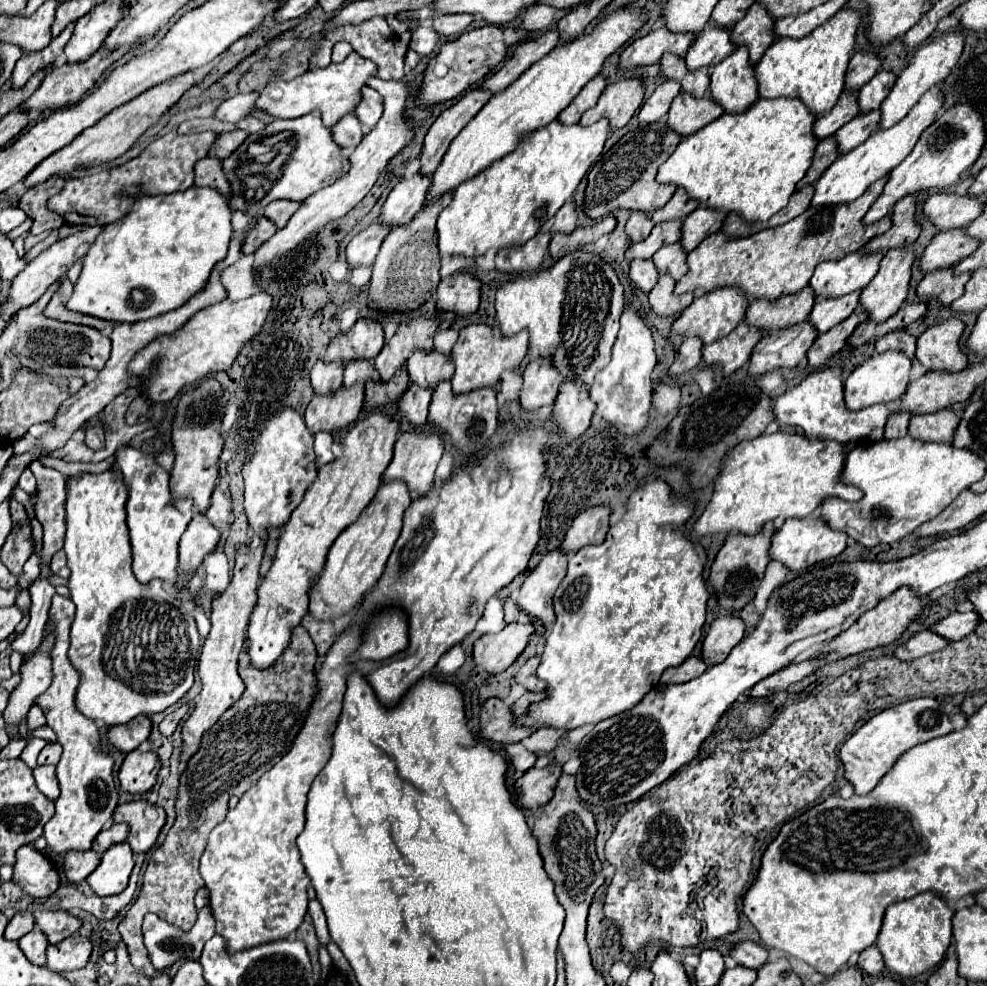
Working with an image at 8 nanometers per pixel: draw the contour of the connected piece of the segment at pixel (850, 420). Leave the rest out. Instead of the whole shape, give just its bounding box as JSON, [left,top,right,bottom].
[775,365,891,443]

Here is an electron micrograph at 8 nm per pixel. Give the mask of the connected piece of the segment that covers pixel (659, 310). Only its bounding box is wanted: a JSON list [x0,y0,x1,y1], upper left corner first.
[649,275,693,315]

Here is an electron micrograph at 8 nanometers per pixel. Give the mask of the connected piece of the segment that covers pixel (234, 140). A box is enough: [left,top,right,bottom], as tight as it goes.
[209,131,247,159]

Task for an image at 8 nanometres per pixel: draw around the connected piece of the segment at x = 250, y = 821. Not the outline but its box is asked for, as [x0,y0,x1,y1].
[199,625,363,951]

